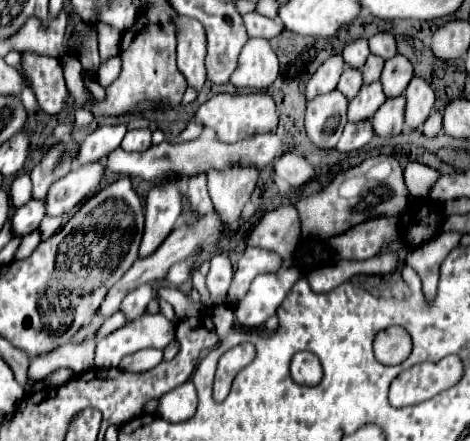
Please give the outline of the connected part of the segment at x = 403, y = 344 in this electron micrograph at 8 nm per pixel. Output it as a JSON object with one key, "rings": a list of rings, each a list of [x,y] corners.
{"rings":[[[391,326],[375,336],[375,358],[381,364],[401,364],[411,352],[411,338],[405,328]]]}

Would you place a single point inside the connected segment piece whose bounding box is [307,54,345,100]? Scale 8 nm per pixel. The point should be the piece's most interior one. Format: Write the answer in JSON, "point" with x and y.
{"point":[325,79]}

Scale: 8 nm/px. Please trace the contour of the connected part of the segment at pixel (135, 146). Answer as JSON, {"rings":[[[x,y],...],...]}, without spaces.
{"rings":[[[135,128],[127,130],[121,148],[123,150],[147,150],[151,146],[151,130],[149,128]]]}

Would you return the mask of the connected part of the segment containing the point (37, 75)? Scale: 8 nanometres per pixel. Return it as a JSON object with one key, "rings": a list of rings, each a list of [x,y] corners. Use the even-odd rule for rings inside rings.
{"rings":[[[23,52],[21,66],[23,66],[25,78],[33,86],[33,92],[37,96],[41,110],[45,110],[47,114],[61,112],[69,100],[61,62],[33,52]]]}

